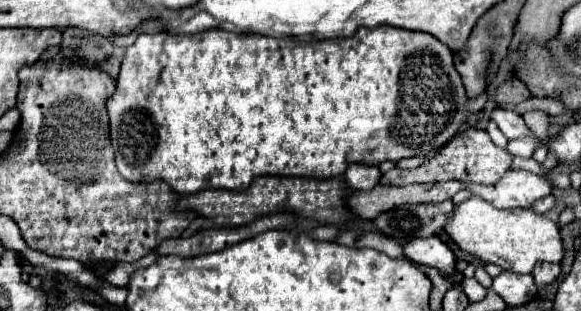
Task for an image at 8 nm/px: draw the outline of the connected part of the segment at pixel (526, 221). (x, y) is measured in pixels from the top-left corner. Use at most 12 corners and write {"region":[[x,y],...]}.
{"region":[[480,197],[454,207],[446,233],[480,261],[522,275],[560,263],[560,229]]}

